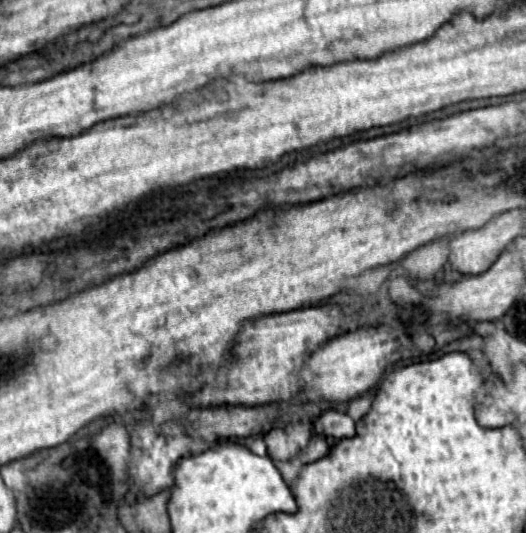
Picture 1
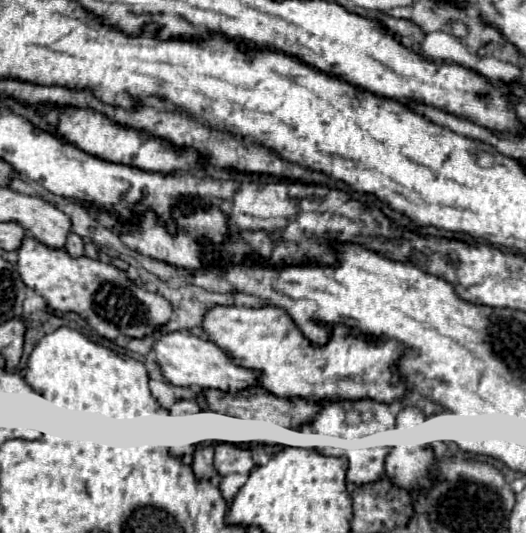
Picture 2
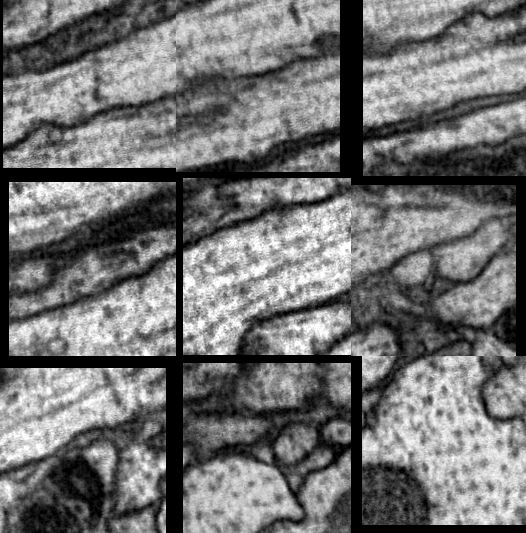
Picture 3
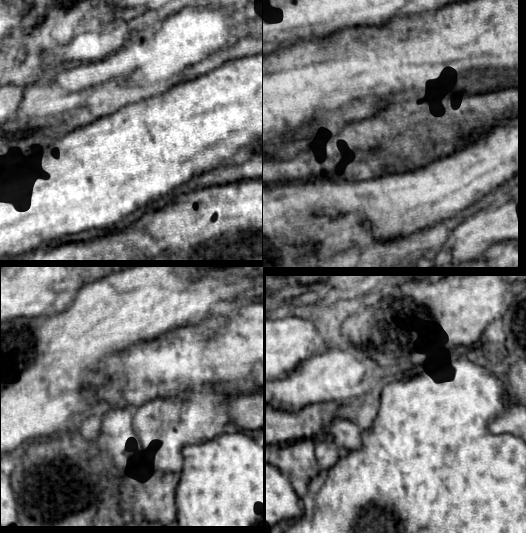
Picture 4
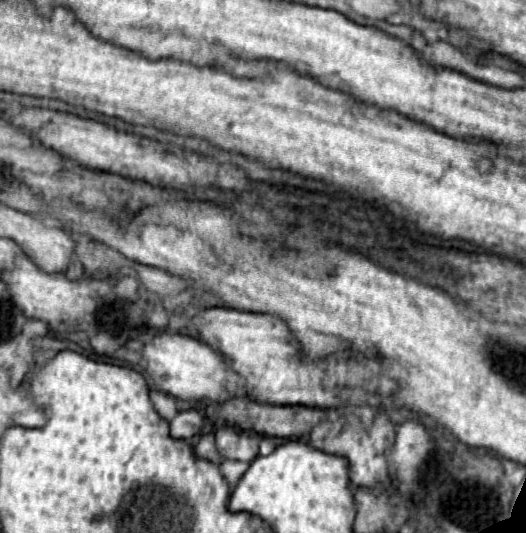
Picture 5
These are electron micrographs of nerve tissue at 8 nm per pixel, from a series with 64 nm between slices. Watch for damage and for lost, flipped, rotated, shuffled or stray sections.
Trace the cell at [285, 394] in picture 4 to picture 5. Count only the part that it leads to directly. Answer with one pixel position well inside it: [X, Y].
[185, 367]

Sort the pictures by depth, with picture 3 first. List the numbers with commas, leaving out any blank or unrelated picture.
3, 1, 5, 2, 4

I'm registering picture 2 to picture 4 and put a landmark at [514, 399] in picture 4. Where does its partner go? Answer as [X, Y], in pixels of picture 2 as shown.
[14, 368]

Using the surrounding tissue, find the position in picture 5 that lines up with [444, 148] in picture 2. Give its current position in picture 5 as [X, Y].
[444, 155]

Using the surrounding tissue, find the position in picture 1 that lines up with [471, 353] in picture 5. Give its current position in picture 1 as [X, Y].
[54, 353]

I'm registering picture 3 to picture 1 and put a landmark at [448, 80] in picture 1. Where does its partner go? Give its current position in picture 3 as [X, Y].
[460, 78]

